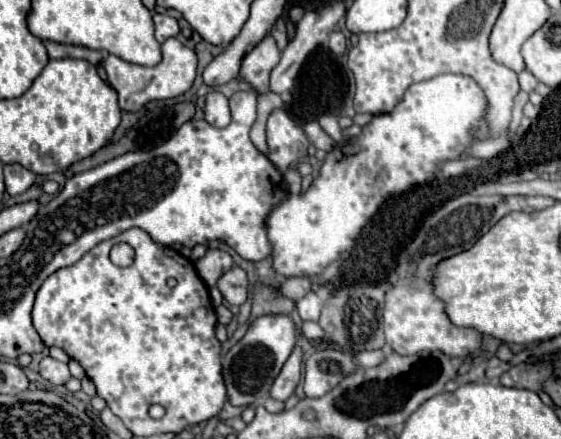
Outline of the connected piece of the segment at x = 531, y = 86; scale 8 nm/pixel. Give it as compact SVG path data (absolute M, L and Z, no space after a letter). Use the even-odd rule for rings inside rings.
M523 70L523 72L519 72L517 76L519 76L519 86L521 86L523 92L531 92L531 90L535 90L537 80L533 78L533 74L529 74L527 70Z

